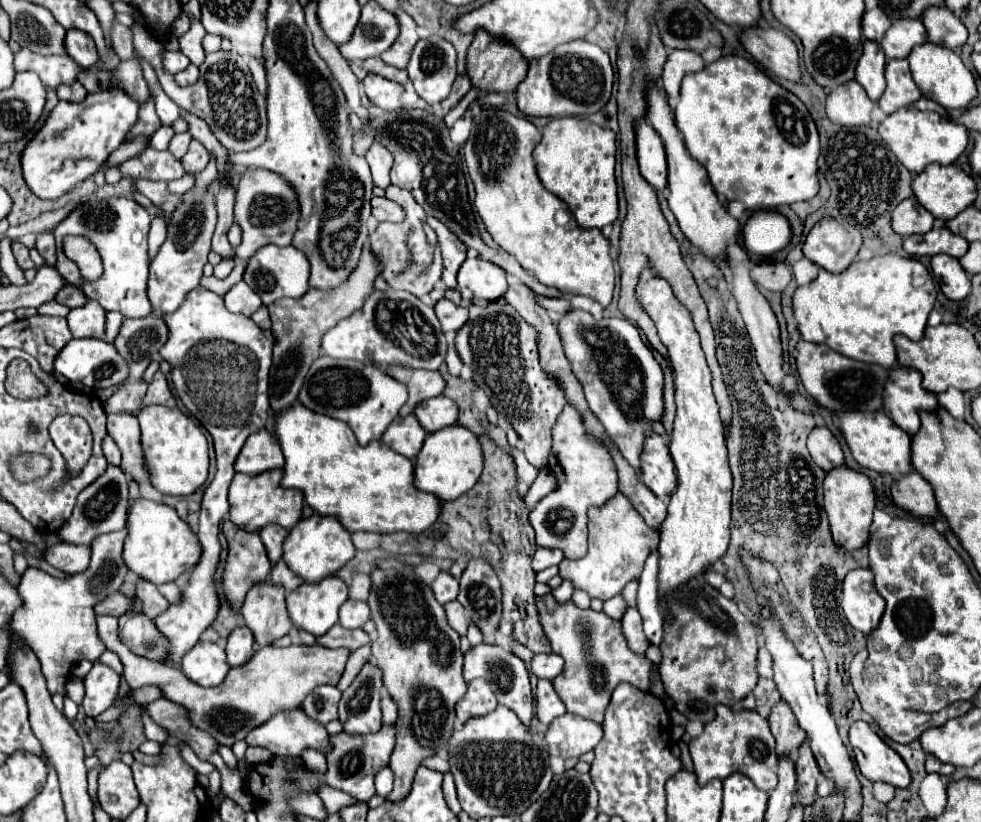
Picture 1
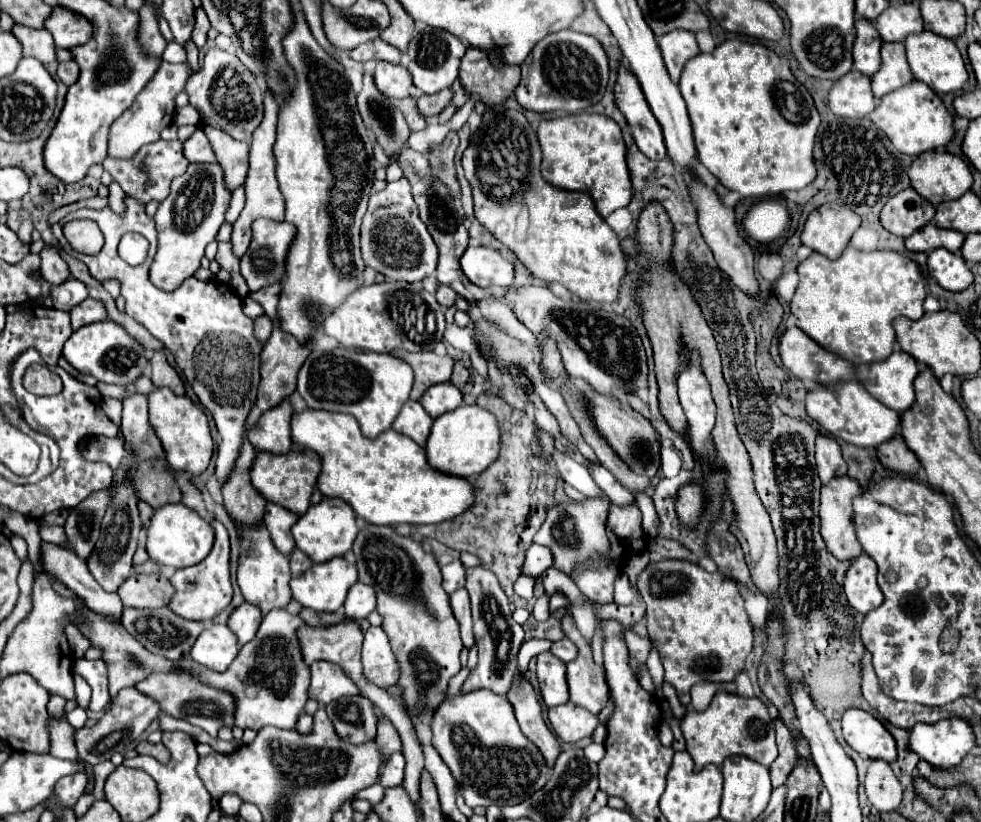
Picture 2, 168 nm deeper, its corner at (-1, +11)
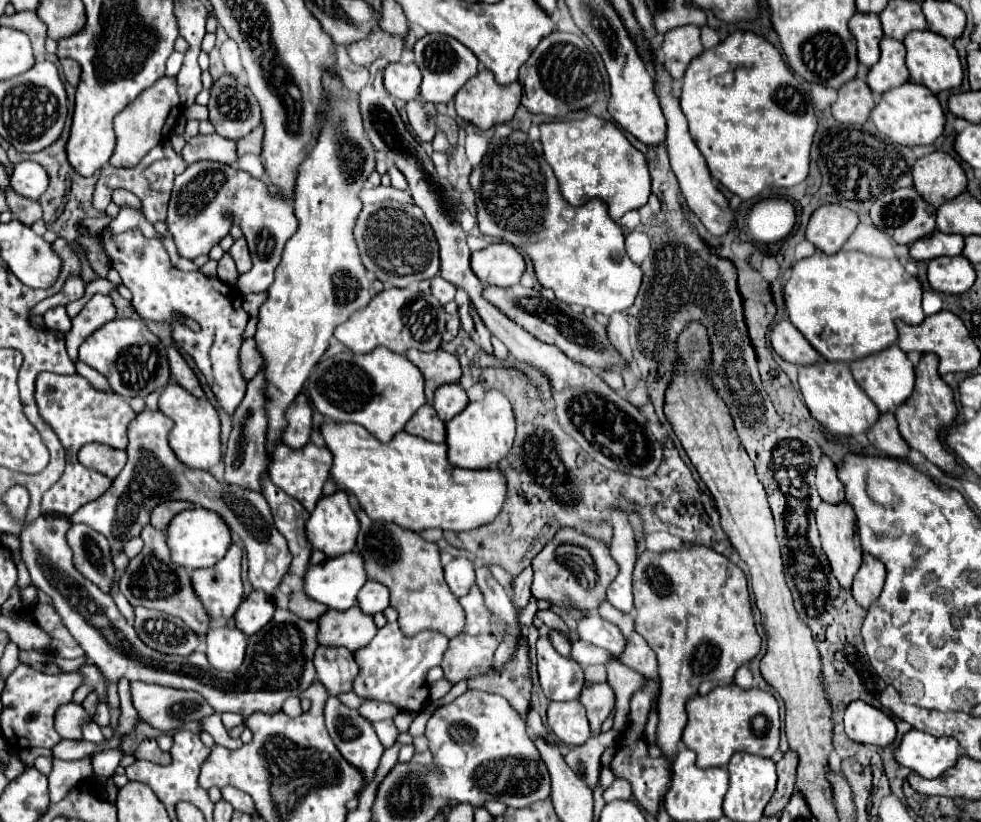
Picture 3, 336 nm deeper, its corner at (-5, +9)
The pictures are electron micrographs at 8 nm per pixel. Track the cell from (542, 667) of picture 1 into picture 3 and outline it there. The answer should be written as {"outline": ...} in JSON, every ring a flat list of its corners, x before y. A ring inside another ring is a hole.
{"outline":[[575,641,571,645,571,653,573,653,573,659,581,667,587,667,587,665,607,665,607,661,613,659,613,655,607,649,601,649,597,645,591,645,591,643,585,643,585,641]]}

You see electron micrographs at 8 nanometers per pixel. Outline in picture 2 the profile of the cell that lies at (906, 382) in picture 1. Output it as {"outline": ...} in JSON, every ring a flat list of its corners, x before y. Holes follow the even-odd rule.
{"outline":[[893,351,885,361,857,367,857,379,863,387,897,413,911,409,915,403,913,381,917,373,917,361,903,351]]}

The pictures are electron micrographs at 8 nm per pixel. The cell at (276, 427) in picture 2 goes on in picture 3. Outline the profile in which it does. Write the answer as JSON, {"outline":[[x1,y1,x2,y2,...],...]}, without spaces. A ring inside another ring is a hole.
{"outline":[[299,393,287,409,287,421,289,425,283,431,283,443,291,449,301,449,313,431,313,407,305,393]]}

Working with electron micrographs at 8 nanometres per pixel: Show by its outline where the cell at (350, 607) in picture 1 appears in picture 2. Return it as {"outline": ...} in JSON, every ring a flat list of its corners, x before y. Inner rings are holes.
{"outline":[[355,583,347,593,343,611,347,613,349,619,355,621,367,617,371,611,375,611,375,591,369,585]]}

